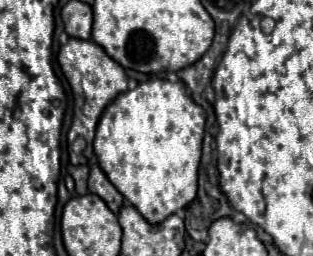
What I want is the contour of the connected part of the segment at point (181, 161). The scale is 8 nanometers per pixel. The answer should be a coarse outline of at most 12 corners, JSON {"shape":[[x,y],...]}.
{"shape":[[152,77],[106,105],[102,171],[160,223],[196,197],[204,111]]}

